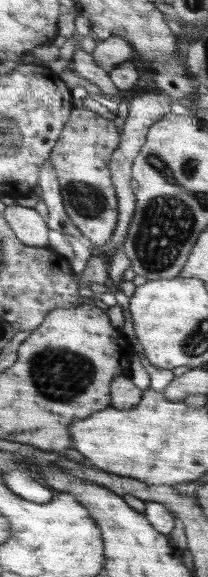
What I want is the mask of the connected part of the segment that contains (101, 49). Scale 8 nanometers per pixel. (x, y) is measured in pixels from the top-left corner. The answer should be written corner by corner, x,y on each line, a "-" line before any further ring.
113,35
108,39
99,40
91,54
95,63
109,72
119,64
131,61
135,51
127,39

